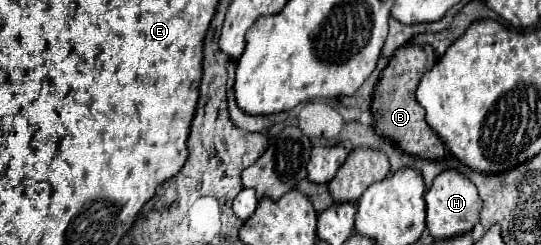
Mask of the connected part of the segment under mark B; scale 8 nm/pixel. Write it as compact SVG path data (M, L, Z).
M402 45L394 57L390 59L388 67L382 71L378 87L372 95L372 113L374 113L374 127L380 135L390 137L404 153L420 155L424 159L442 159L444 157L444 143L442 139L428 127L424 119L424 109L416 101L416 87L426 71L436 65L436 51L430 45Z

